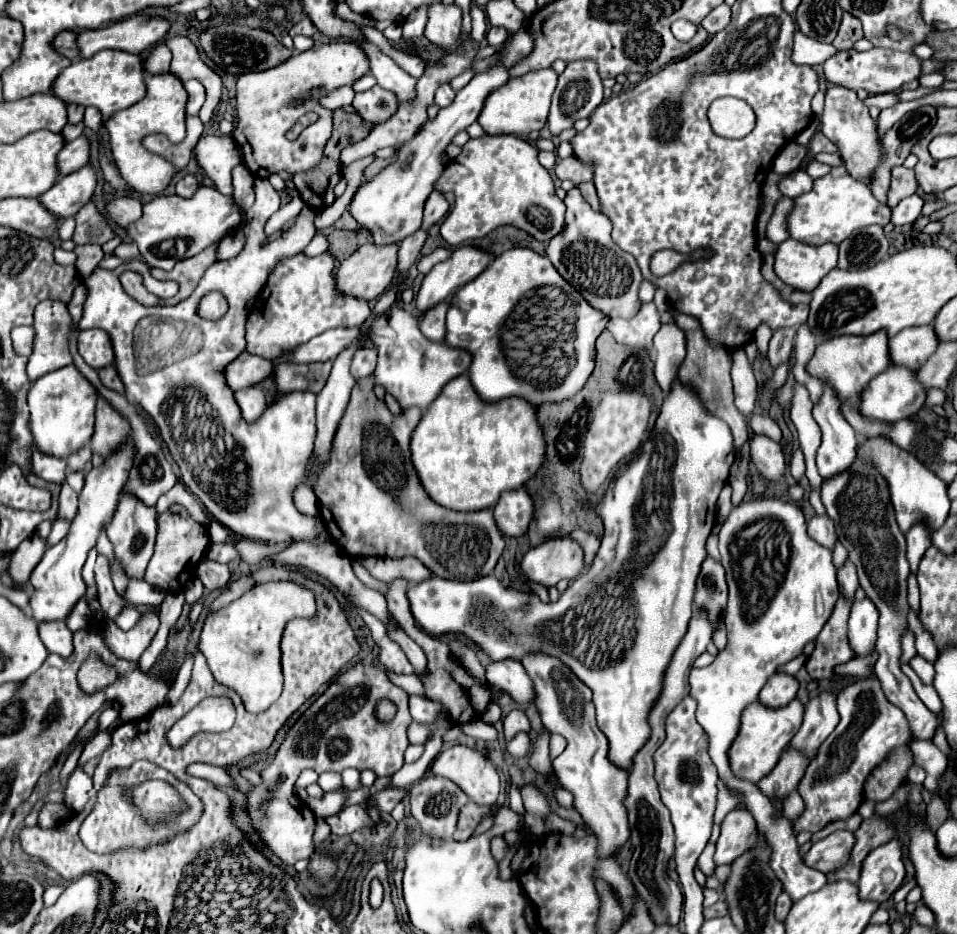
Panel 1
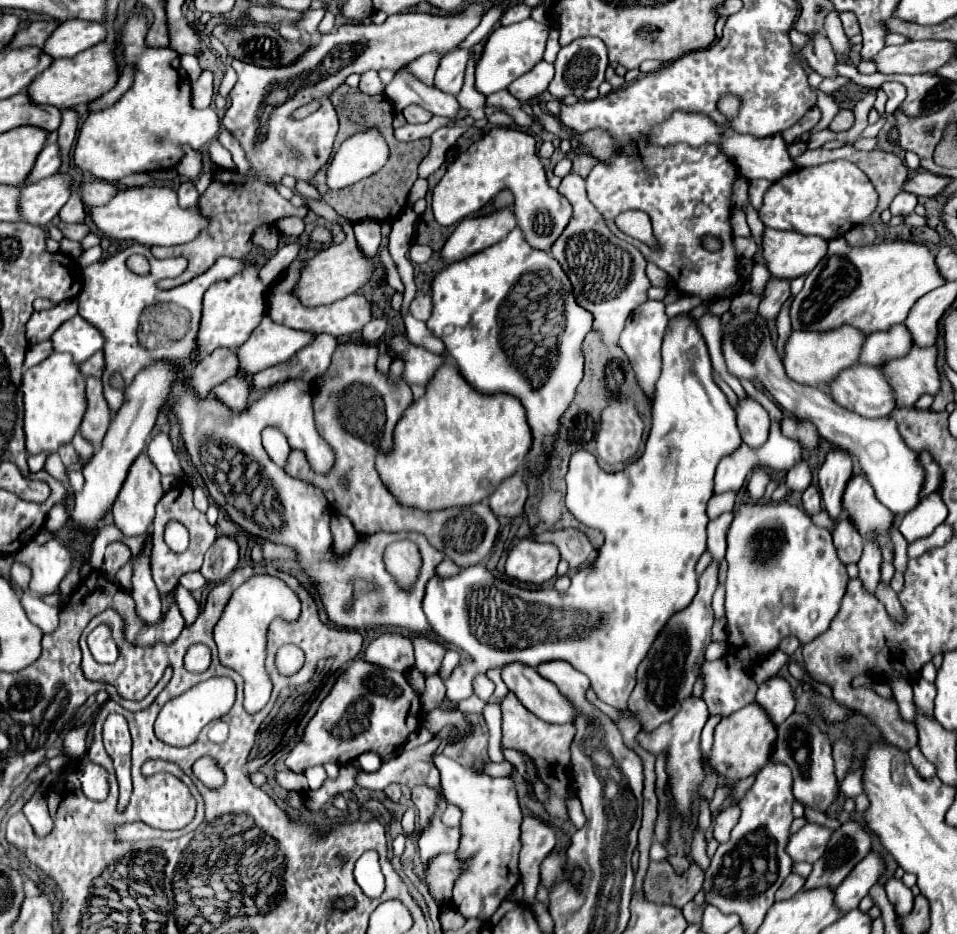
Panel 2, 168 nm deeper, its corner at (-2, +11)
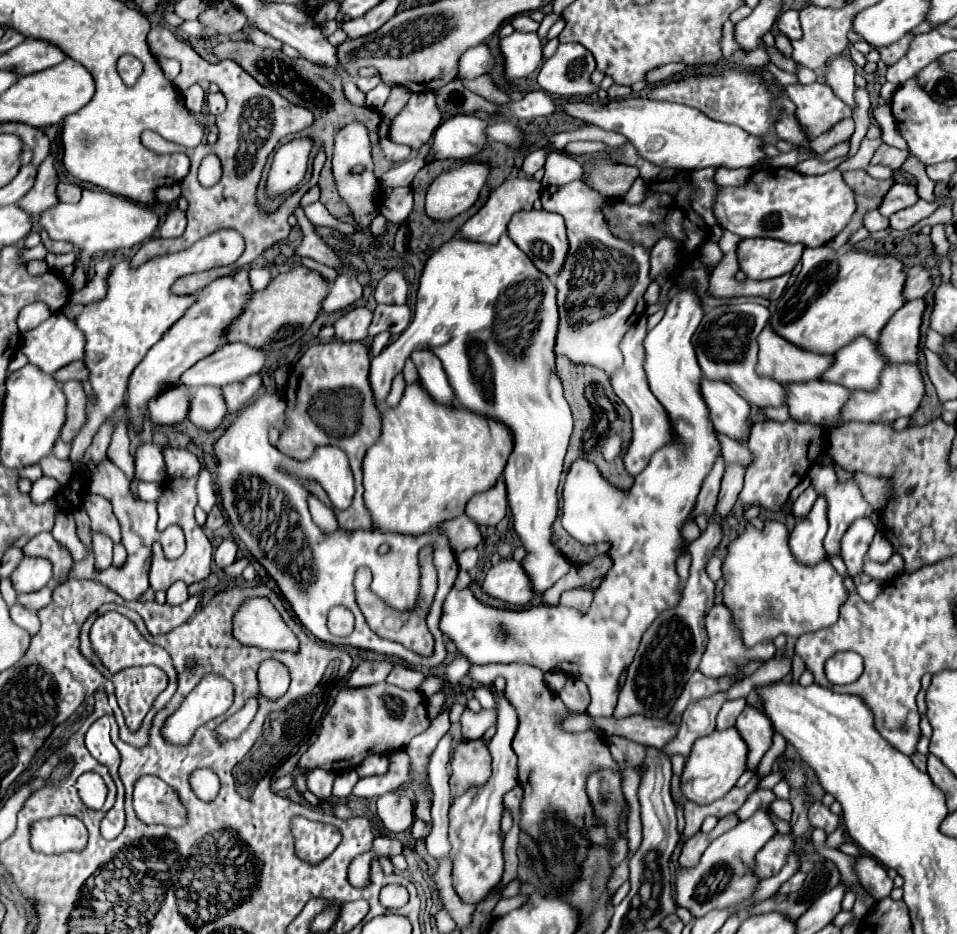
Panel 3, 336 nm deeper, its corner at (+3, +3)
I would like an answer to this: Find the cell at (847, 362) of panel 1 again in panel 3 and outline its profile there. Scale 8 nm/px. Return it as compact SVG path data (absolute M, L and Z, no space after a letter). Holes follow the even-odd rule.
M770 326L764 328L764 332L760 334L760 358L758 358L758 374L772 378L780 384L794 384L794 382L810 382L810 380L818 380L822 378L822 374L834 364L834 358L830 354L816 354L816 352L808 352L804 348L798 348L796 344L784 340L782 336L778 336L776 332L772 332Z

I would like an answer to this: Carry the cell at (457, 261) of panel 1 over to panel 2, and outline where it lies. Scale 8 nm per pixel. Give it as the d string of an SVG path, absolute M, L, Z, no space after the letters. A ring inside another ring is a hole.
M501 208L487 216L465 218L459 222L455 232L447 238L441 256L447 264L463 260L479 250L485 250L503 240L517 226L513 208Z

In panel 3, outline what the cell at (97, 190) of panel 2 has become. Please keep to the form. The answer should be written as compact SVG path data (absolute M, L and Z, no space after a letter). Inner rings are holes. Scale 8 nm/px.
M60 182L60 184L58 184L56 194L58 194L60 202L70 202L70 204L76 204L76 202L82 198L82 186L72 184L72 182Z

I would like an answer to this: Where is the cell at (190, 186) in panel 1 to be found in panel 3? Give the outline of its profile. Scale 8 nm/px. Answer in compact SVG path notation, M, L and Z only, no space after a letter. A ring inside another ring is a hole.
M174 208L166 222L160 226L160 236L162 238L176 238L176 236L182 236L186 228L186 212L182 212L180 208Z

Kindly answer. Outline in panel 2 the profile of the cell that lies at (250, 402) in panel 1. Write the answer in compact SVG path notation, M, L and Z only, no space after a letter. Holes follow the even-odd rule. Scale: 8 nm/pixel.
M231 376L229 380L225 380L217 388L213 388L211 396L217 398L221 404L225 404L229 410L241 412L247 406L249 390L251 390L251 386L243 376Z

